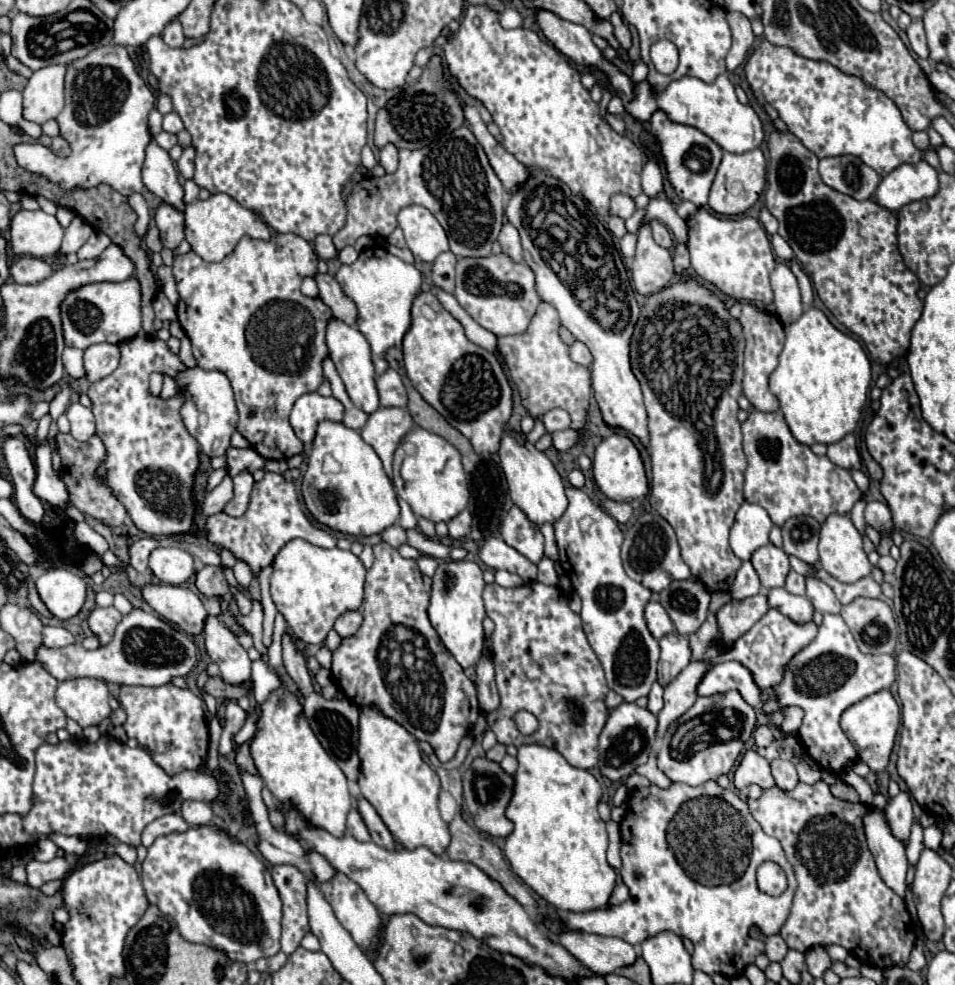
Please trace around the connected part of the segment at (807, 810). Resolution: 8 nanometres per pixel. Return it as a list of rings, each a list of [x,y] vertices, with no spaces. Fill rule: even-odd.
[[[818,781],[816,785],[798,783],[792,791],[770,787],[760,799],[748,799],[748,807],[764,833],[782,843],[794,865],[798,889],[792,913],[782,927],[782,939],[790,949],[806,953],[814,945],[836,943],[878,969],[908,963],[916,931],[904,899],[878,875],[866,845],[862,815],[868,805],[836,799],[828,785]]]

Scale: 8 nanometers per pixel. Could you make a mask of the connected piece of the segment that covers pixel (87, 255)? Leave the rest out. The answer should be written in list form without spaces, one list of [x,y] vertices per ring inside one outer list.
[[[94,231],[90,239],[78,249],[78,259],[96,259],[108,245],[110,245],[110,237],[106,237],[106,233]]]

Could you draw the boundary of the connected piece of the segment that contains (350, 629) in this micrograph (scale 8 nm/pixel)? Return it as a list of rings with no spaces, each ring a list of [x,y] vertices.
[[[350,611],[350,613],[342,613],[342,617],[338,617],[338,621],[334,623],[334,629],[338,631],[340,637],[350,637],[358,631],[360,625],[362,625],[362,613]]]

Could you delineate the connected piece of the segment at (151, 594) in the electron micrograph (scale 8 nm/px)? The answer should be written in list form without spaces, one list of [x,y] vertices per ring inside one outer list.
[[[148,583],[142,587],[142,597],[158,615],[162,615],[166,621],[176,623],[188,635],[202,633],[208,611],[192,589],[166,583]]]

